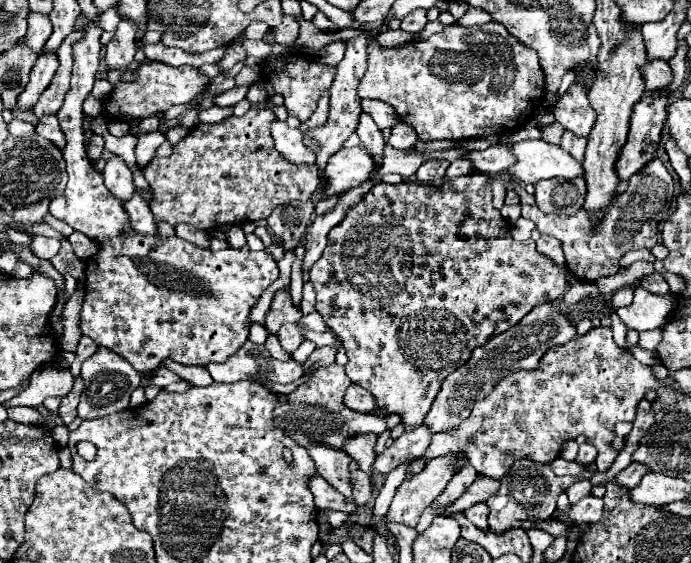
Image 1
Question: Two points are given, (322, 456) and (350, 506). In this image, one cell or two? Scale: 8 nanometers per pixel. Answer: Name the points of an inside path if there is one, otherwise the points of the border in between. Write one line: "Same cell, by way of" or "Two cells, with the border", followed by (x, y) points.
Two cells, with the border (317, 472), (326, 481), (328, 481), (328, 483), (334, 489), (336, 489), (338, 493), (341, 493), (344, 497), (346, 497), (346, 499), (354, 500)

